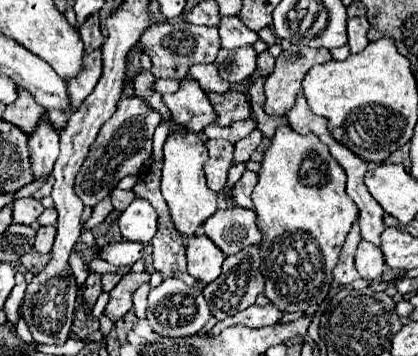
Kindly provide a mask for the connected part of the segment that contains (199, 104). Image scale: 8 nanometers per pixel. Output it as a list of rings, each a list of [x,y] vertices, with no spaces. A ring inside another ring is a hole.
[[[185,77],[181,81],[181,87],[177,93],[165,93],[163,95],[165,105],[173,113],[175,123],[199,133],[207,125],[217,123],[217,113],[213,111],[213,105],[209,103],[207,93],[199,87],[195,79]]]

